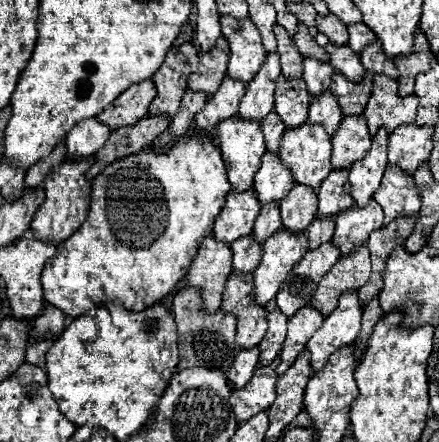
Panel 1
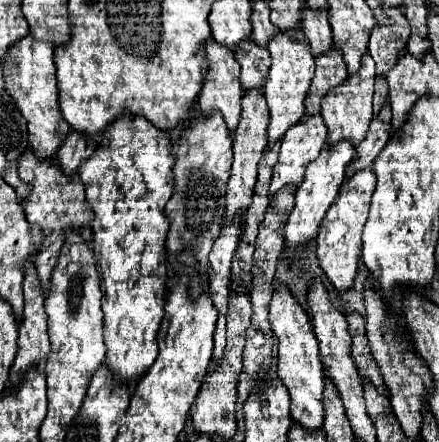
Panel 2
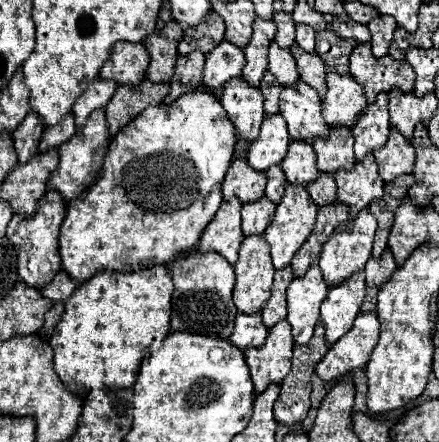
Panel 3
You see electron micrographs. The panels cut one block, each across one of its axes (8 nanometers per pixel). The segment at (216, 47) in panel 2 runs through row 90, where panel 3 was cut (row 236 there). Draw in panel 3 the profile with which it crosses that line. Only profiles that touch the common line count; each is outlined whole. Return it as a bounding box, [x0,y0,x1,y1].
[198,200,242,264]

